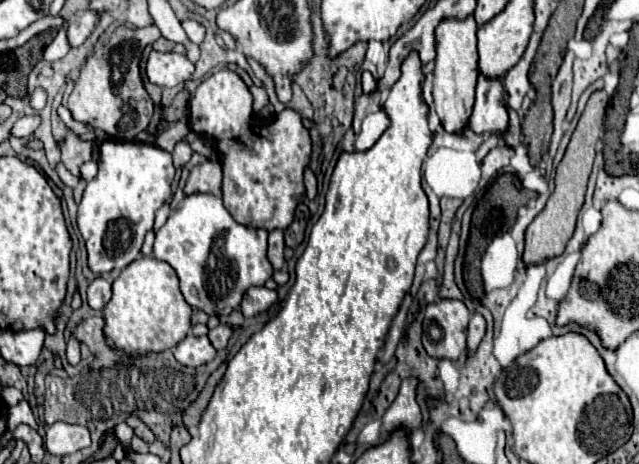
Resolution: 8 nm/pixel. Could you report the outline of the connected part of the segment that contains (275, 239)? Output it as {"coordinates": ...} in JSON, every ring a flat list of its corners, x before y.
{"coordinates":[[272,230,268,236,268,260,274,266,274,270,280,270,284,266,284,232,282,230]]}

